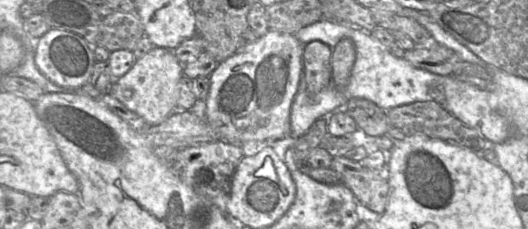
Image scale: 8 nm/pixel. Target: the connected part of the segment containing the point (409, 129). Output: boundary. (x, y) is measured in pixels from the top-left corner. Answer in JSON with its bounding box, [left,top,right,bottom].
[386,100,492,154]

